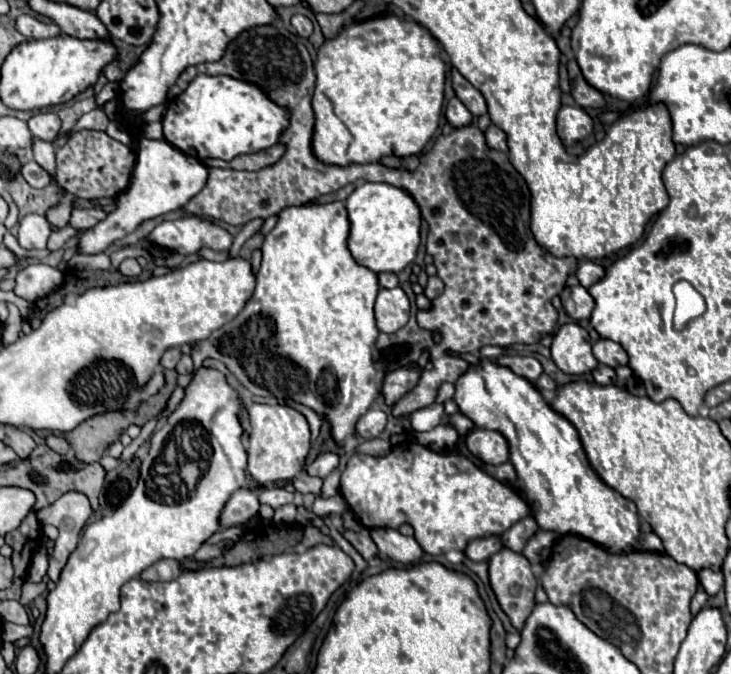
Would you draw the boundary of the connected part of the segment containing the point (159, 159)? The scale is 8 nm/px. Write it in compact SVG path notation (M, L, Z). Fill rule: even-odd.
M141 138L137 146L137 162L131 174L131 182L115 202L115 210L107 214L103 222L89 228L79 240L79 252L99 254L115 240L133 232L141 222L163 216L167 212L183 208L207 182L207 166L197 158L183 154L179 148L171 146L167 140Z

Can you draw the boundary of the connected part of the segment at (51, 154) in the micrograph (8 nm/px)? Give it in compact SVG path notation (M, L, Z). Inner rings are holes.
M35 140L35 144L33 144L33 158L47 172L55 174L55 148L53 148L53 144L43 142L43 140Z

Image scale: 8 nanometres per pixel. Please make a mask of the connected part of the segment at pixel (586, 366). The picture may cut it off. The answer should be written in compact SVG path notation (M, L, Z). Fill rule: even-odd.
M577 322L563 324L557 330L551 344L551 358L559 370L575 376L587 374L599 364L591 352L591 340L587 330L581 328Z

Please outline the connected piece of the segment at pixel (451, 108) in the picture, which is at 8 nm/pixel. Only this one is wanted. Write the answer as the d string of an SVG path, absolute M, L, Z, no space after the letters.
M451 98L451 100L449 100L447 110L445 110L445 116L447 116L447 122L449 122L453 128L467 126L467 124L471 124L471 120L473 120L471 112L461 104L459 98Z

